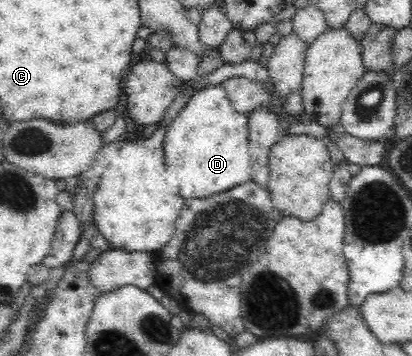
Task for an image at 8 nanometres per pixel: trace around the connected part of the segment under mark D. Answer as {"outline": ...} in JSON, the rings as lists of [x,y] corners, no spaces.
{"outline":[[[210,85],[193,92],[187,104],[167,126],[163,149],[165,163],[179,180],[181,196],[207,198],[230,190],[251,178],[253,157],[249,149],[249,113],[234,110],[225,86]]]}

